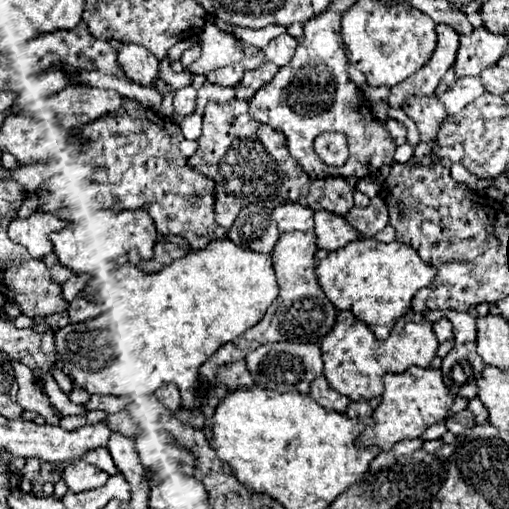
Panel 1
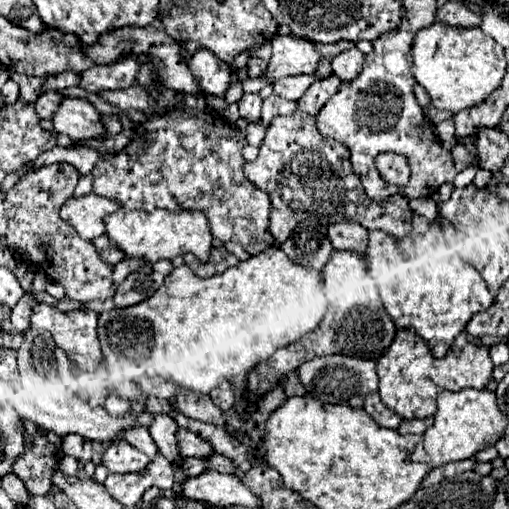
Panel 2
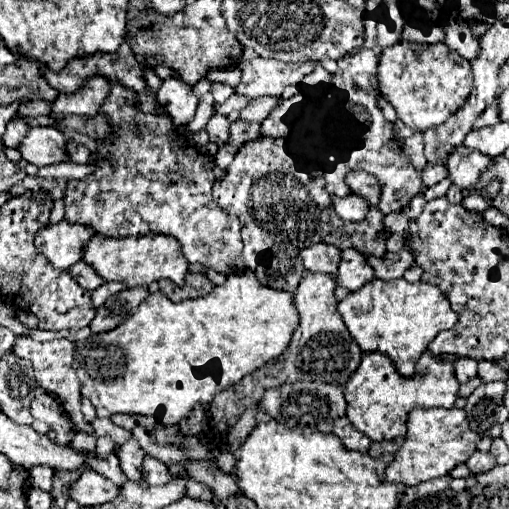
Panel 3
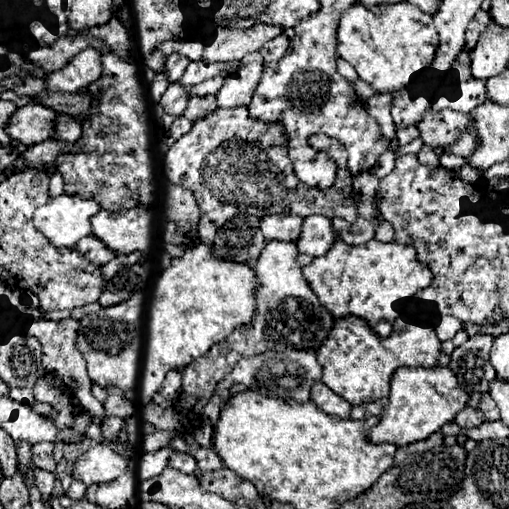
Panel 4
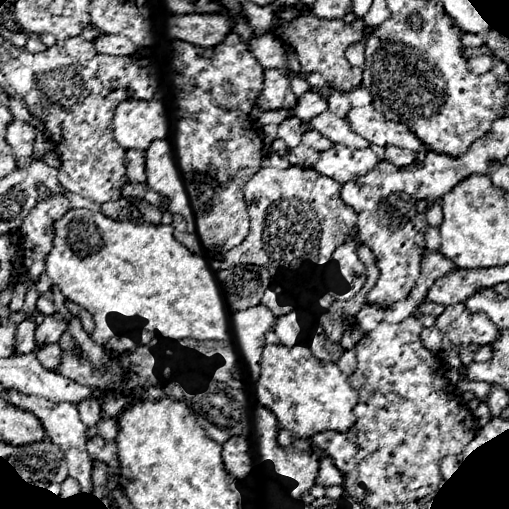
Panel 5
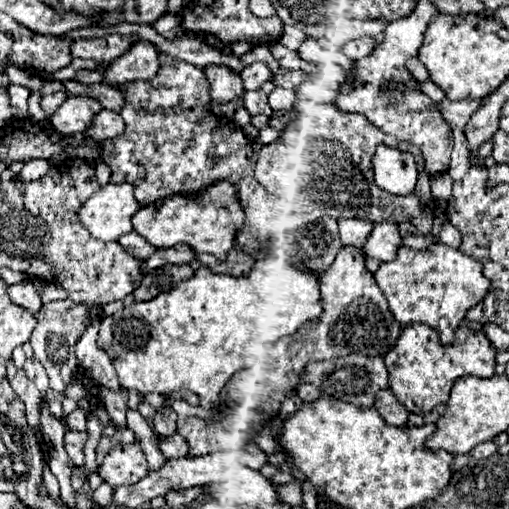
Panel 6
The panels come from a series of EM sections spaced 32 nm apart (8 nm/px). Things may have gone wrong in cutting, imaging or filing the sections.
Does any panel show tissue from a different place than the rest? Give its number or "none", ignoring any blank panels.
none

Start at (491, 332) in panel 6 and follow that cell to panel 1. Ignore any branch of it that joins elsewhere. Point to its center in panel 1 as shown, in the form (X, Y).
(444, 329)

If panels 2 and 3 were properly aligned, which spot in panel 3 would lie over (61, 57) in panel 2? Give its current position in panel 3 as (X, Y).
(28, 88)

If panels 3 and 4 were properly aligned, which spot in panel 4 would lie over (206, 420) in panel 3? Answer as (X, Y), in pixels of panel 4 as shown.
(180, 392)

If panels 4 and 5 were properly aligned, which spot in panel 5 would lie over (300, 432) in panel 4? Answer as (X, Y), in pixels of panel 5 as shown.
(190, 461)

